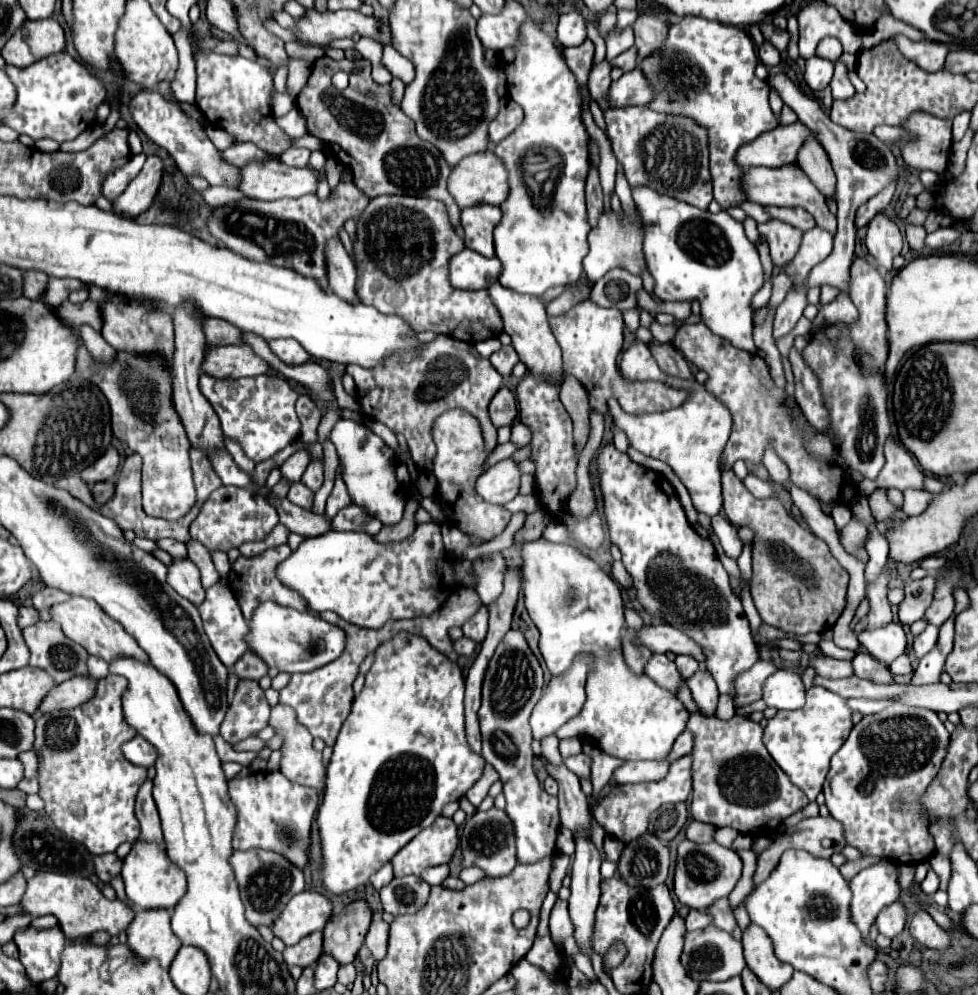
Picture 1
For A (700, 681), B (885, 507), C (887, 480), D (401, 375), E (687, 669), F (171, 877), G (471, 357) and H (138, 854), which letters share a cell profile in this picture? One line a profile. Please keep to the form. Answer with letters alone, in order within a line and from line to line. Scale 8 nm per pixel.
A
B
C
D G
E
F H

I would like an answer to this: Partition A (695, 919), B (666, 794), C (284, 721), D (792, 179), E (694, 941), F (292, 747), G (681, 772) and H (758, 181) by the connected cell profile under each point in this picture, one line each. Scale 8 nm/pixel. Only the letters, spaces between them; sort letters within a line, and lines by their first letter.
A
B G
C F
D H
E

